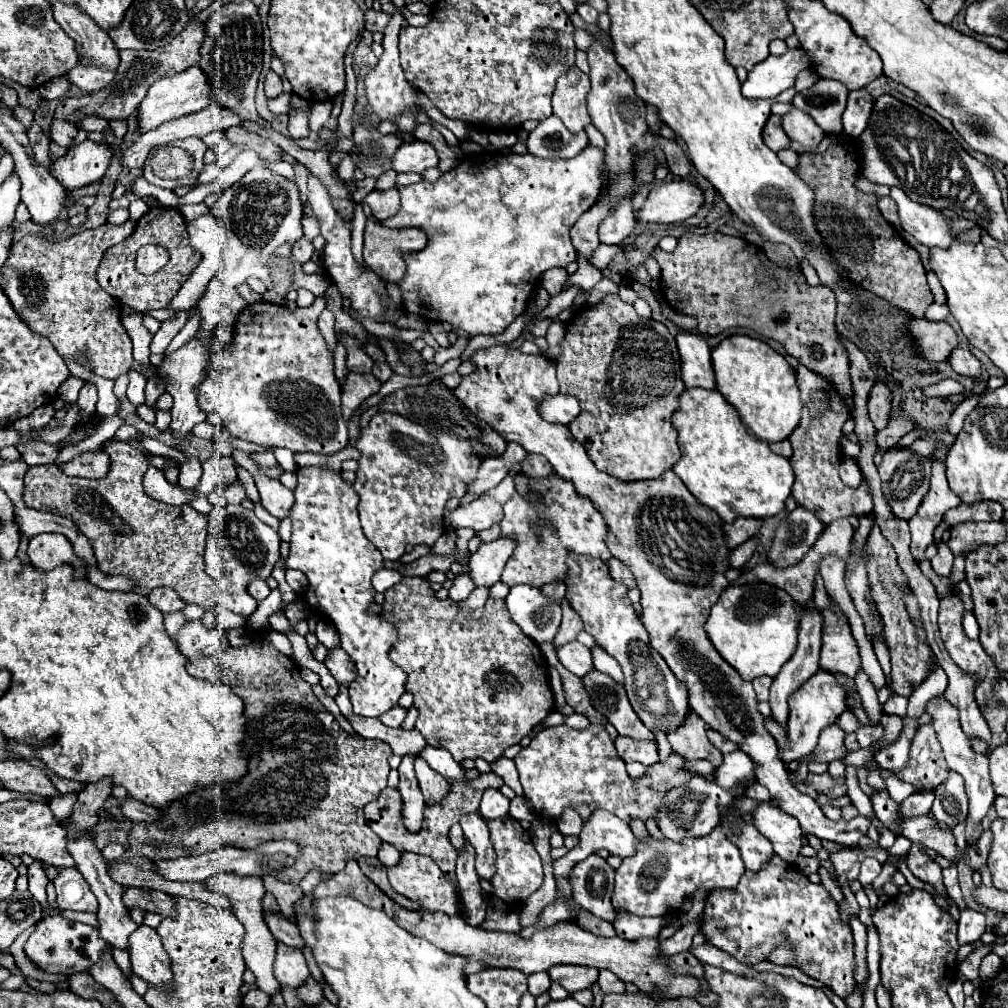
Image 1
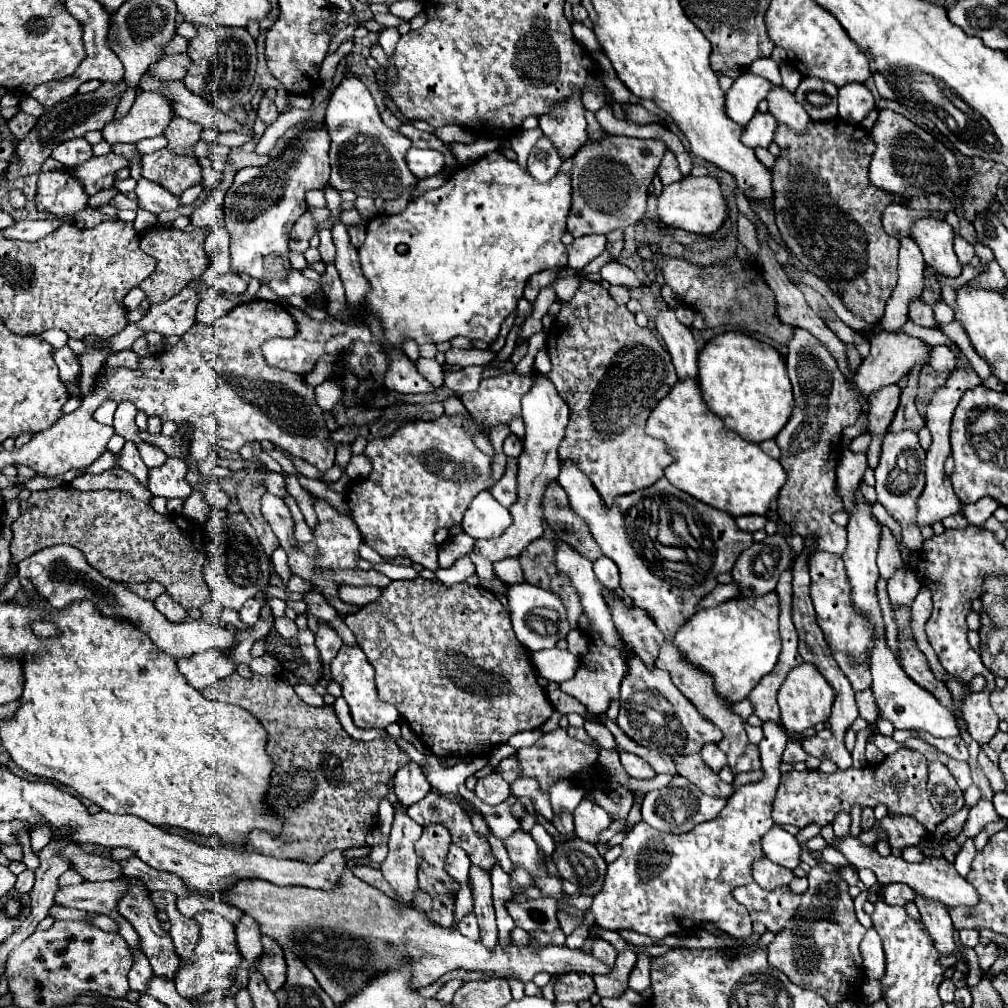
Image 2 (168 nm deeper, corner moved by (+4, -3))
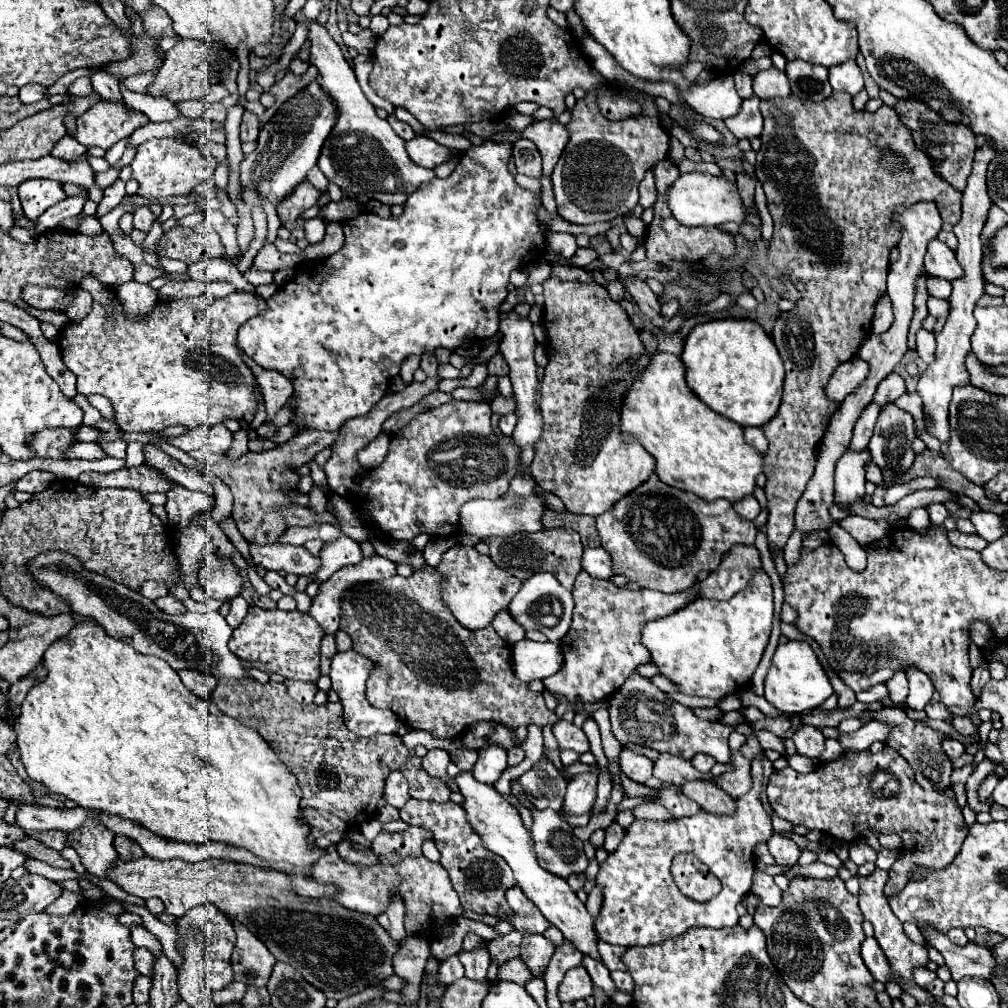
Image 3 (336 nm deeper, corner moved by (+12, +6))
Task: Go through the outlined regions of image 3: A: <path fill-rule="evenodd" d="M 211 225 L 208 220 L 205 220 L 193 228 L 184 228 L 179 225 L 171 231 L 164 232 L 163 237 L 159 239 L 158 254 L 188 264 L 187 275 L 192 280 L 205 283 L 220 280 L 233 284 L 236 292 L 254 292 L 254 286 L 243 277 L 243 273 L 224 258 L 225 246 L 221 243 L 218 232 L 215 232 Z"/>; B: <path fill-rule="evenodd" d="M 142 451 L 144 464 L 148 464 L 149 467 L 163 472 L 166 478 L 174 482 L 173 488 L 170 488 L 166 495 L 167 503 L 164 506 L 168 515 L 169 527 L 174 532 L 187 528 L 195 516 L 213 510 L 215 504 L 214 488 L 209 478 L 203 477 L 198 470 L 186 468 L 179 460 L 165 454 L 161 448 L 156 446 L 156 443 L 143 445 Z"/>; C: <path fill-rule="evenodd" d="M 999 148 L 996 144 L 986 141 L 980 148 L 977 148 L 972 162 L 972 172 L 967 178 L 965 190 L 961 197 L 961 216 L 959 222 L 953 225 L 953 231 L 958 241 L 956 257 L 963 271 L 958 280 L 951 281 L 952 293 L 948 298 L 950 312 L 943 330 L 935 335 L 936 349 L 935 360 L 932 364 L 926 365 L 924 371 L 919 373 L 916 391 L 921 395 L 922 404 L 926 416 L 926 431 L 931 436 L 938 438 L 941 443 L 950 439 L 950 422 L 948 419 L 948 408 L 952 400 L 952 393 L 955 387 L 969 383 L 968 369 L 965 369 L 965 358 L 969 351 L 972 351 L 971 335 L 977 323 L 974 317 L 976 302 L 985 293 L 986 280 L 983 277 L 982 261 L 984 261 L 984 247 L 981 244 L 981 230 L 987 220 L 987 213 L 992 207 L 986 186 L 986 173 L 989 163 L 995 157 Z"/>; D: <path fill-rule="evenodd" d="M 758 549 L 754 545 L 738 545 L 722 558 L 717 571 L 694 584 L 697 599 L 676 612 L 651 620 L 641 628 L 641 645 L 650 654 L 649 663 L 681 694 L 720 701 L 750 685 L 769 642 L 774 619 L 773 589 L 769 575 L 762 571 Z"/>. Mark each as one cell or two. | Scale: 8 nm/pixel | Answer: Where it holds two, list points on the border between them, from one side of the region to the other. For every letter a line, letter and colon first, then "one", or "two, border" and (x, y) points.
A: two, border (223, 257), (208, 257), (188, 264)
B: two, border (174, 483), (191, 490), (205, 491), (213, 495)
C: one
D: two, border (760, 570), (755, 570), (752, 573), (747, 586), (743, 590), (728, 599), (697, 597)

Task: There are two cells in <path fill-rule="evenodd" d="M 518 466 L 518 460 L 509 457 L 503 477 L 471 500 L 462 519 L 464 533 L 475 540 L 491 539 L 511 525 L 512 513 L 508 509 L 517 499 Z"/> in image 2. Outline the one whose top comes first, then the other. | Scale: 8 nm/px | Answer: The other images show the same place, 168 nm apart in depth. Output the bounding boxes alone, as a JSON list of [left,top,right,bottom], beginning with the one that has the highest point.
[[489,457,518,509],[462,490,513,539]]

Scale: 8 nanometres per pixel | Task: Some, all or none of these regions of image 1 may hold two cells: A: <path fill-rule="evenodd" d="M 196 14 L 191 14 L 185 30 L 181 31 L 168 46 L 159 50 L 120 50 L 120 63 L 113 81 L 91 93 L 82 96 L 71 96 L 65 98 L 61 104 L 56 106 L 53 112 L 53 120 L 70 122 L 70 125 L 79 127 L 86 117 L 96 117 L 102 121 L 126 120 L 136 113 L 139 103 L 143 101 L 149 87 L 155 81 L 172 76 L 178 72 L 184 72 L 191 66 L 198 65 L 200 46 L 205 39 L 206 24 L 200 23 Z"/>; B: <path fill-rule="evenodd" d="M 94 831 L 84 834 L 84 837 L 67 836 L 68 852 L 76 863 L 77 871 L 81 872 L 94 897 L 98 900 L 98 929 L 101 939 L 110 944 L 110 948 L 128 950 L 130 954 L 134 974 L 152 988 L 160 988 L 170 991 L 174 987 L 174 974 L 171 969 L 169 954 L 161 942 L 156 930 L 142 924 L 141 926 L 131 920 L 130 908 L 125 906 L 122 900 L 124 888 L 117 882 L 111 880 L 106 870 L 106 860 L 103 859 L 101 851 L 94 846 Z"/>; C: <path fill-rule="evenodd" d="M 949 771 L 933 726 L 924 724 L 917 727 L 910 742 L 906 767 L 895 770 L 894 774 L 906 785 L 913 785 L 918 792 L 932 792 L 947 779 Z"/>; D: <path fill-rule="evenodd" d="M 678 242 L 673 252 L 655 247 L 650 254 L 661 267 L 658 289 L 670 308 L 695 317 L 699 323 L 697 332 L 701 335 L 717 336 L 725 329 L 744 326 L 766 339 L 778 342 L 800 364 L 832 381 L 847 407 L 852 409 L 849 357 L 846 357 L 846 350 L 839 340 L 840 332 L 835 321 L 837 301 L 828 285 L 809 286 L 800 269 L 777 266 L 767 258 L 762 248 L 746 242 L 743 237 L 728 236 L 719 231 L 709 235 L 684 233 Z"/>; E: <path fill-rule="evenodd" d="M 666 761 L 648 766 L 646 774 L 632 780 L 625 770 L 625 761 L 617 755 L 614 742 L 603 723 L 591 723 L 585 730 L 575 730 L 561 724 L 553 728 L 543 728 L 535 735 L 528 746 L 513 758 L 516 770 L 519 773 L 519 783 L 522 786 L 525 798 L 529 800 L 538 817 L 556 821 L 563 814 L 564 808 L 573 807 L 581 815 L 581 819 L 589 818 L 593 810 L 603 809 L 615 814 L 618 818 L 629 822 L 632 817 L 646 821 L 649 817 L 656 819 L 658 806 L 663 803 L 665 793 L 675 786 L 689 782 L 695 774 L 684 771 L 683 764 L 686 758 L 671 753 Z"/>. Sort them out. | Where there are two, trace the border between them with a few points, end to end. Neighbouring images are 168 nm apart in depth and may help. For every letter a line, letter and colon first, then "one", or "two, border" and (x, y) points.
A: one
B: two, border (139, 925), (128, 937), (128, 949)
C: one
D: one
E: one

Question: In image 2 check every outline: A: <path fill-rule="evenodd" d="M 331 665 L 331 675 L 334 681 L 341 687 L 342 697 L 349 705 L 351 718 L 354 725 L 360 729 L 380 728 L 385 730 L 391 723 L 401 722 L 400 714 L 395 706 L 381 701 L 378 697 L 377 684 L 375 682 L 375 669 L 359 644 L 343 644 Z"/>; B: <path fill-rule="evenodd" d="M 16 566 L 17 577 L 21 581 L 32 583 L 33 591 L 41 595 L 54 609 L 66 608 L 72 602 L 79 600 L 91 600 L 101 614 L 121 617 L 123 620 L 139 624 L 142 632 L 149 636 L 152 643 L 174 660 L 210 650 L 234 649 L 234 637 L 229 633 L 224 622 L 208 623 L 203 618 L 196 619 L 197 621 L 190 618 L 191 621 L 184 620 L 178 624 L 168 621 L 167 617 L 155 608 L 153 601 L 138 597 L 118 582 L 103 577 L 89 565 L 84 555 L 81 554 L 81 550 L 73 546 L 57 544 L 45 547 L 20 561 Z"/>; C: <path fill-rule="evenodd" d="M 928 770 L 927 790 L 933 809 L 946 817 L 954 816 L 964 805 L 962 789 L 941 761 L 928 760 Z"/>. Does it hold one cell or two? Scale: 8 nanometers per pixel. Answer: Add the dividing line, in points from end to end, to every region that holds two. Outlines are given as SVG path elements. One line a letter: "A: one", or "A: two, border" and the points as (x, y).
A: one
B: one
C: one

